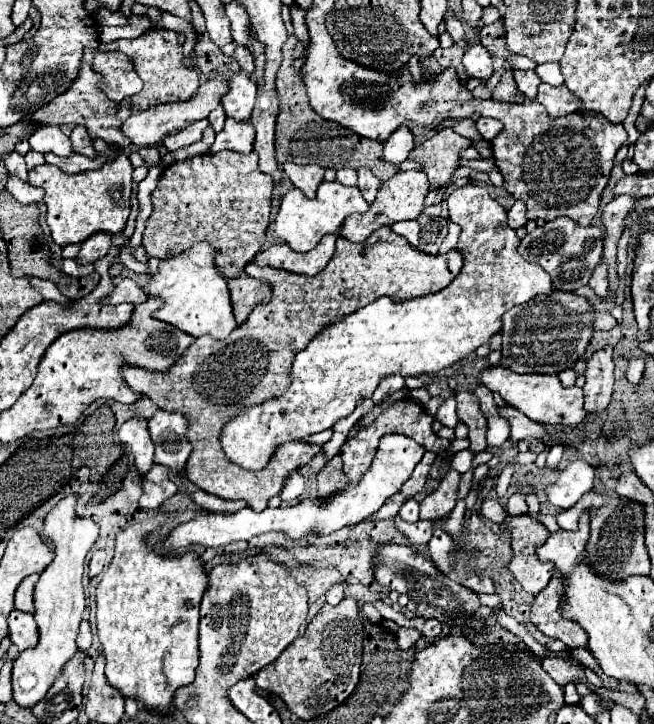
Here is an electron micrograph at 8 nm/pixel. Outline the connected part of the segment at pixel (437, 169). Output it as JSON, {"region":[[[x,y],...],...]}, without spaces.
{"region":[[[444,128],[427,143],[415,147],[408,159],[422,164],[422,170],[429,175],[431,189],[441,189],[449,183],[451,173],[457,169],[459,151],[469,145],[471,141],[457,135],[453,128]]]}

